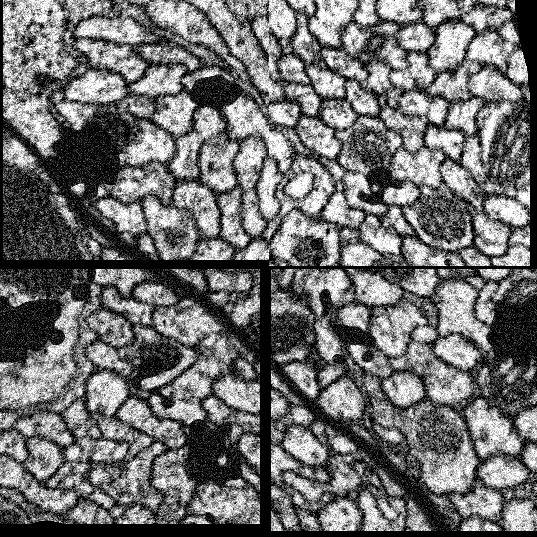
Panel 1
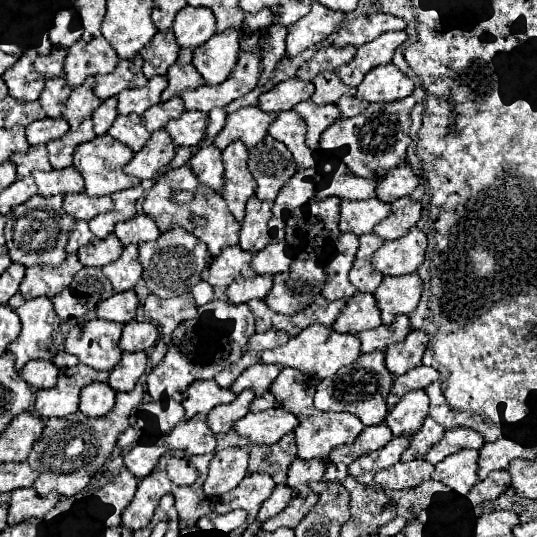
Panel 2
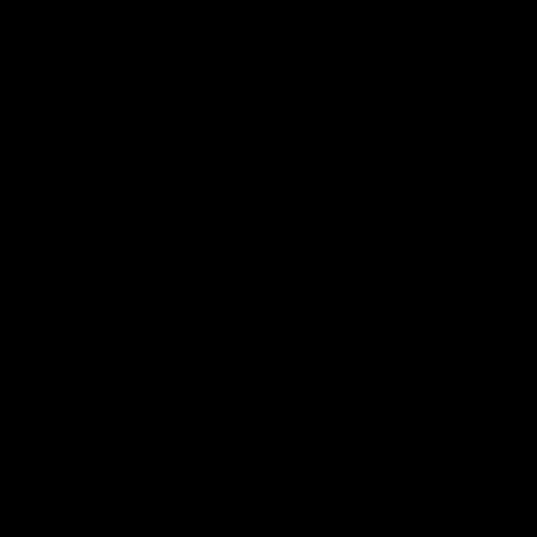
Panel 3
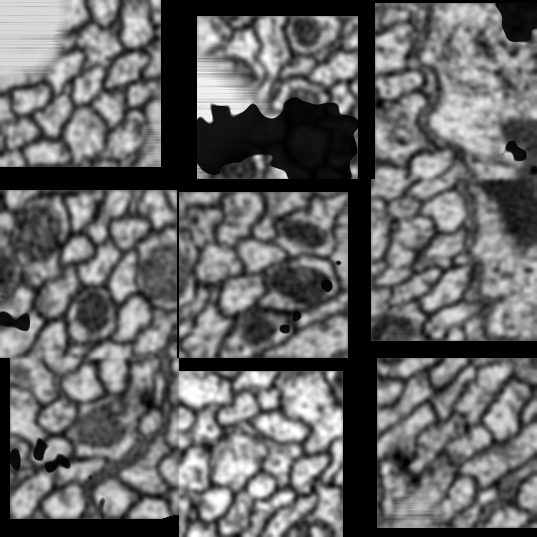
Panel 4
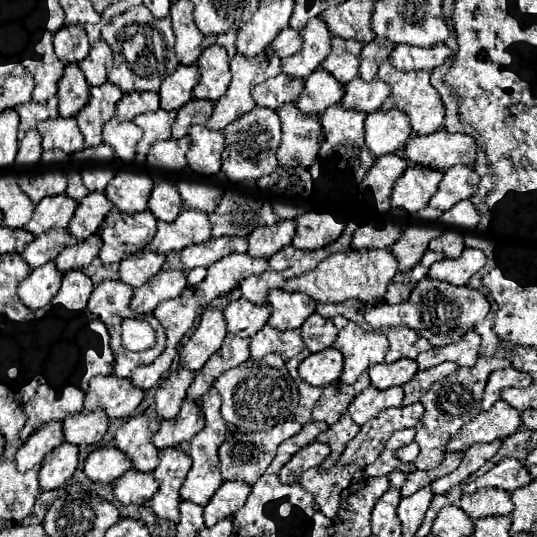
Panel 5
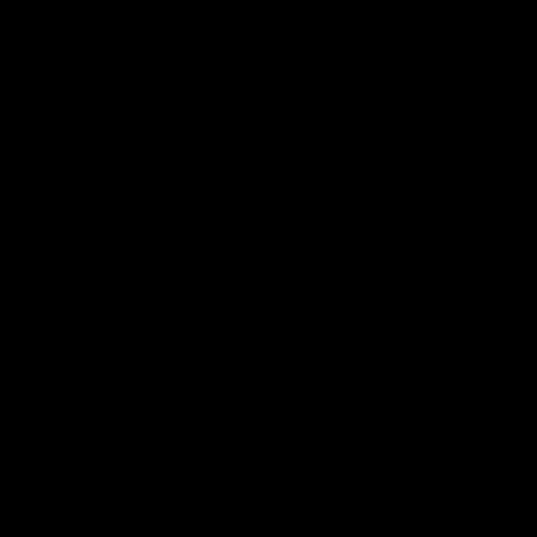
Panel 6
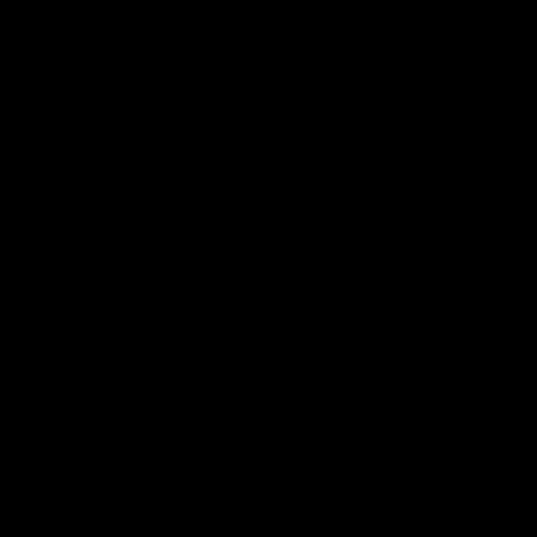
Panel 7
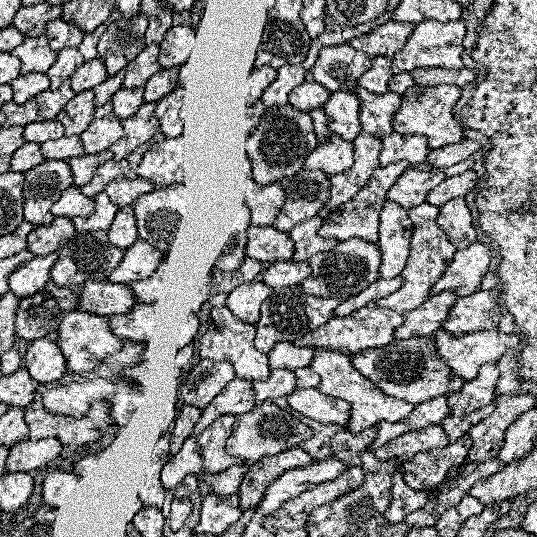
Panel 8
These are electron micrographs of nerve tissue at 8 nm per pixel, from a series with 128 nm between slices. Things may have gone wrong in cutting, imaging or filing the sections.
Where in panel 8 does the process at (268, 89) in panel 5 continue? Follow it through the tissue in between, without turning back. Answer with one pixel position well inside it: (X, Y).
(312, 94)

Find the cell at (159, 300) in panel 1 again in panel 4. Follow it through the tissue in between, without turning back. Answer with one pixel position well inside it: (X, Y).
(412, 233)

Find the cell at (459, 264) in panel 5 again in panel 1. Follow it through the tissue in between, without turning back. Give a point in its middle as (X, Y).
(112, 329)

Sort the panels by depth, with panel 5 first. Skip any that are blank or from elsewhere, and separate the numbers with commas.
5, 8, 4, 2, 1

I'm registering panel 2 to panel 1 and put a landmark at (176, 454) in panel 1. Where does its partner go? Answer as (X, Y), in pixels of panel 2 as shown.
(330, 491)

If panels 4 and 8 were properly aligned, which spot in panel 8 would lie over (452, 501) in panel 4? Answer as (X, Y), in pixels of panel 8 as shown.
(458, 520)

